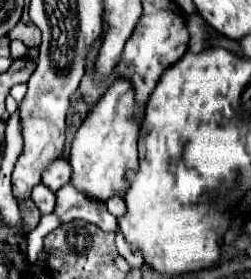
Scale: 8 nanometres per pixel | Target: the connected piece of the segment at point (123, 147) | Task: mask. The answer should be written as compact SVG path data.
M119 79L103 95L99 105L87 115L83 125L77 129L71 143L69 165L73 167L71 185L83 193L87 199L107 201L115 195L123 197L129 189L127 173L137 171L137 139L139 121L143 117L143 107L133 103L133 87Z

